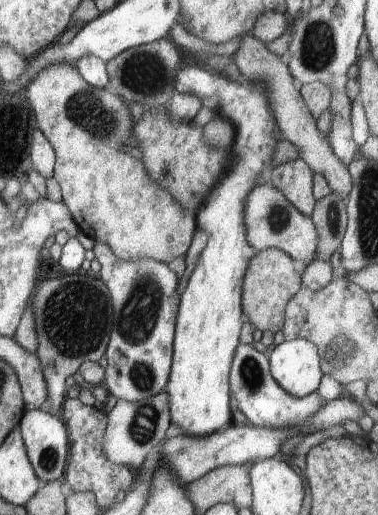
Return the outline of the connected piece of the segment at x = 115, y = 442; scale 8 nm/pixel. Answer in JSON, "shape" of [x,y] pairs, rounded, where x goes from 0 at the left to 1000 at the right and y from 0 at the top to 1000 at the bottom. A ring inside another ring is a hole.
{"shape":[[[426,759],[384,779],[310,777],[286,802],[286,833],[270,850],[270,874],[294,899],[336,907],[381,909],[397,891],[423,880],[426,856],[450,823],[444,767]]]}

